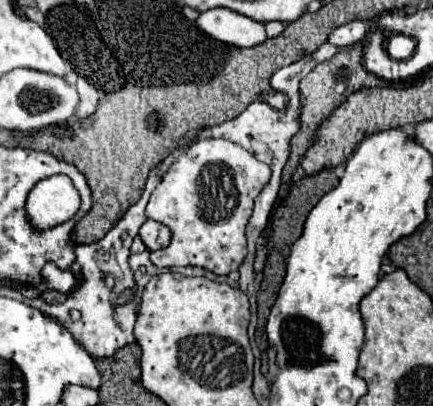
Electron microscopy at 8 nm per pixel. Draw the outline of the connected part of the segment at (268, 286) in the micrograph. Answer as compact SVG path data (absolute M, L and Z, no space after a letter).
M322 169L316 175L302 177L300 181L296 181L290 187L290 193L288 193L288 197L284 201L284 207L282 207L280 223L272 231L272 241L270 241L270 247L268 247L268 259L266 259L266 267L264 267L264 279L262 279L262 287L260 287L260 293L258 293L258 337L264 337L264 325L266 325L266 319L268 319L270 309L272 309L272 305L276 301L276 293L278 293L282 281L284 281L284 275L286 275L286 259L290 255L292 243L302 235L304 221L306 221L308 213L312 211L312 207L320 201L320 197L324 197L336 185L338 185L338 177L334 175L334 171L332 169Z

